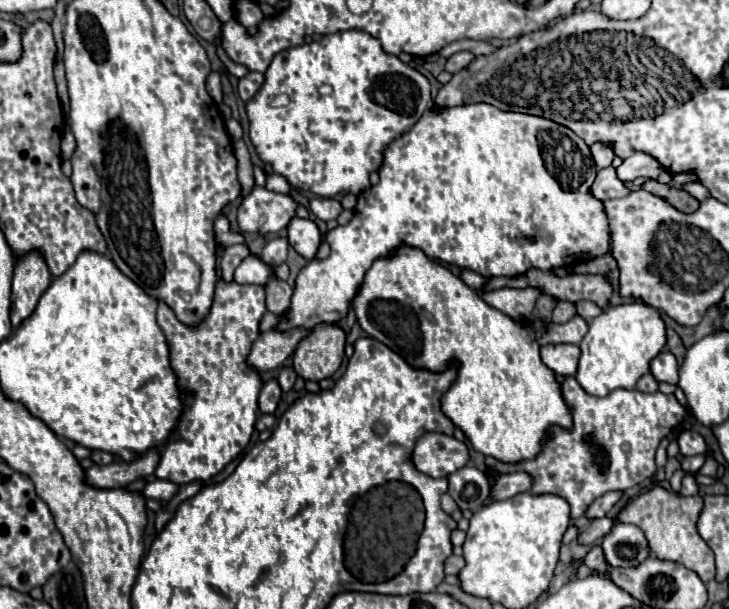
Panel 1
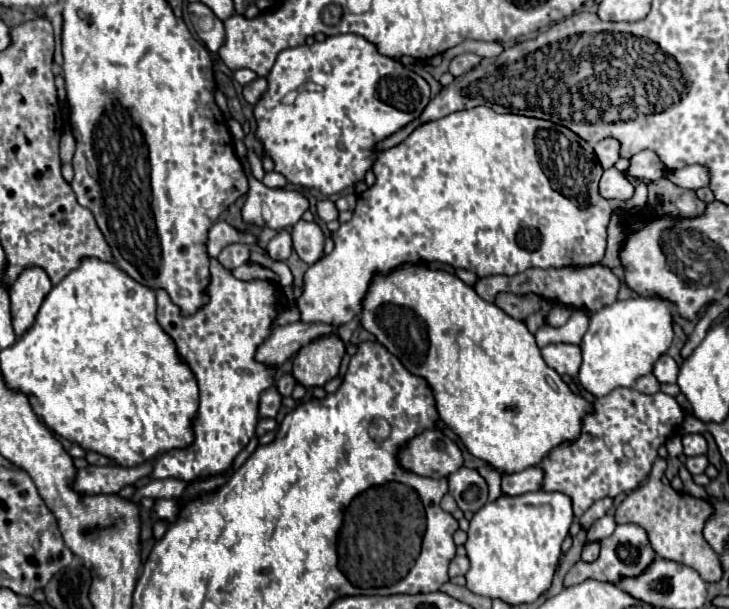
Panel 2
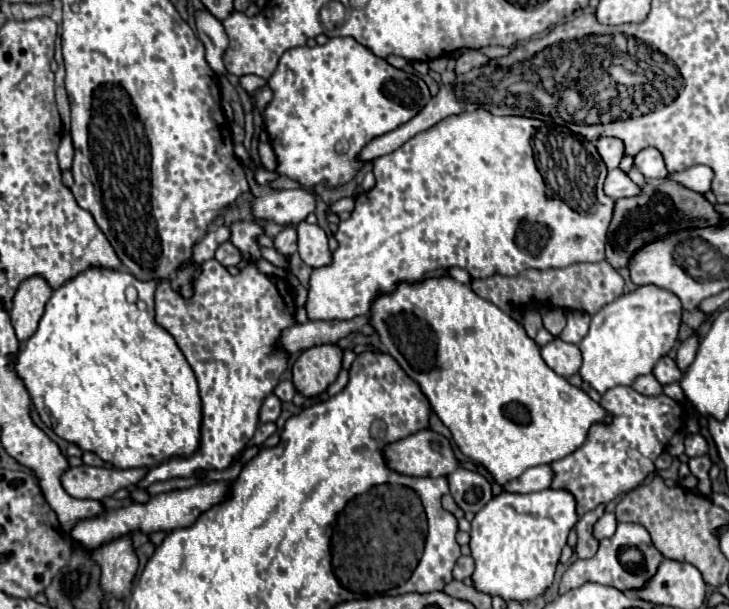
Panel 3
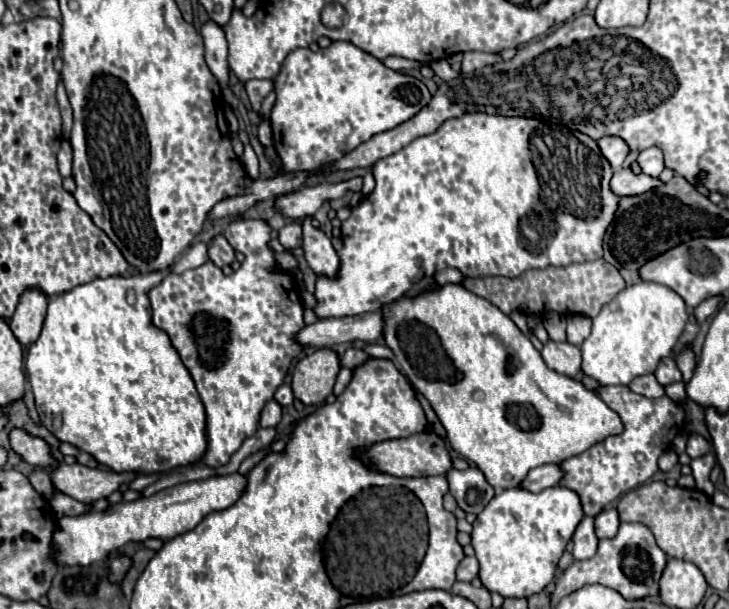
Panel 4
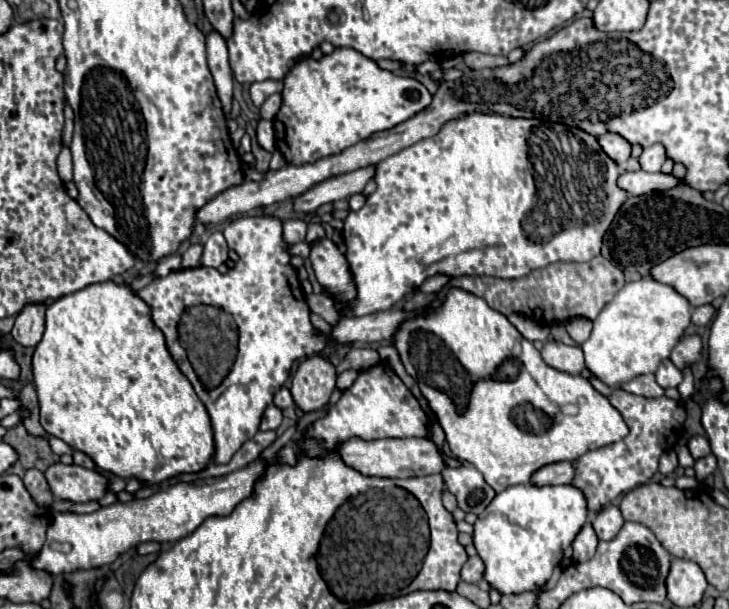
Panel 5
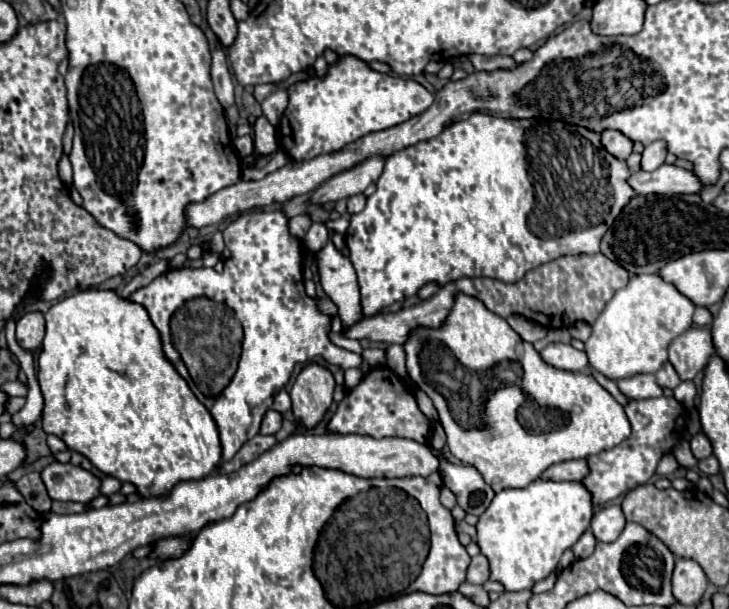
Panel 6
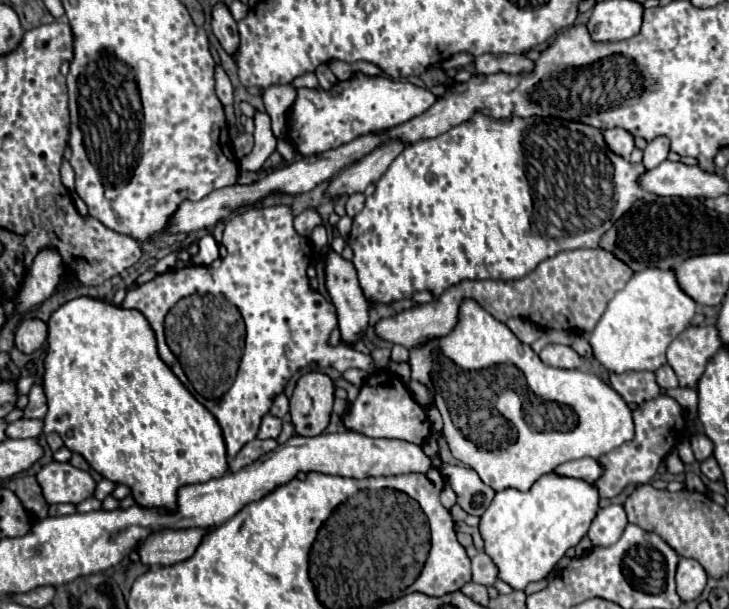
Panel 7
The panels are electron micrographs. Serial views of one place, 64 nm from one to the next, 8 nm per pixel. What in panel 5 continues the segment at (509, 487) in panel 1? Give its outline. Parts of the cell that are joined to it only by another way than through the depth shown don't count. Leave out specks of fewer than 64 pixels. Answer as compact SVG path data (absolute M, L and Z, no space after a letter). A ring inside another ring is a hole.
M556 462L542 466L532 474L532 484L534 486L556 486L556 484L570 484L574 476L574 468L570 462Z

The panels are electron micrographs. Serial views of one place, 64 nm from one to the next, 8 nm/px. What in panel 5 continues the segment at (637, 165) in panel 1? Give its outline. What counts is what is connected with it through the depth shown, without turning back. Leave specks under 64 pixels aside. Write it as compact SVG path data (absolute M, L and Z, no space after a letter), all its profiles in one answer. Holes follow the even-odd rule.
M654 144L650 148L644 148L644 152L640 154L640 166L644 172L660 172L664 160L666 160L666 154L664 154L664 146L660 144Z

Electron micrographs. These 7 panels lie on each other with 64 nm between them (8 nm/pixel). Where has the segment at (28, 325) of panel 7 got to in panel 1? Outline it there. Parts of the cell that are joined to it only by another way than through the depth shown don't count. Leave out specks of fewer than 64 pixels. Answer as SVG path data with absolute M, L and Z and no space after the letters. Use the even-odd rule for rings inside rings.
M32 250L18 258L12 278L12 326L20 326L28 314L36 308L36 302L50 286L52 274L38 250Z

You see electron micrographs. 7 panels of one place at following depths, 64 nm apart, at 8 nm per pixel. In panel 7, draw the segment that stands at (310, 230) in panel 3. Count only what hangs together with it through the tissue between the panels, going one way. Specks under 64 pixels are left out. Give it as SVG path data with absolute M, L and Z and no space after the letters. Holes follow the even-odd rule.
M332 248L326 254L326 290L338 312L342 340L362 338L368 328L368 302L360 290L354 264Z

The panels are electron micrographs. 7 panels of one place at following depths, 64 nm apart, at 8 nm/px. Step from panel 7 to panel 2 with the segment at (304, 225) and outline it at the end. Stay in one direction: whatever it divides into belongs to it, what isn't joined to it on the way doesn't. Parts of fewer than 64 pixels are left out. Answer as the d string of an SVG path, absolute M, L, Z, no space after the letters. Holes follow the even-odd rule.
M284 230L284 232L278 232L270 244L266 246L266 252L270 254L272 260L288 260L290 252L292 252L292 238L290 234Z

